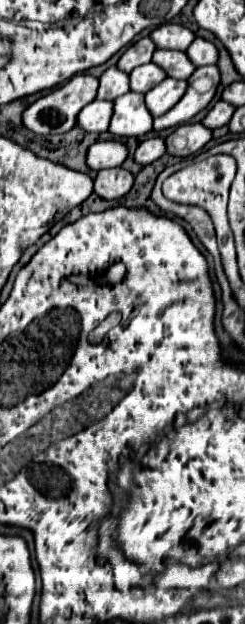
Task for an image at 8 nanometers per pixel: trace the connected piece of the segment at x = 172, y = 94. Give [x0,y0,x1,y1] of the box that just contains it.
[145,79,187,117]

